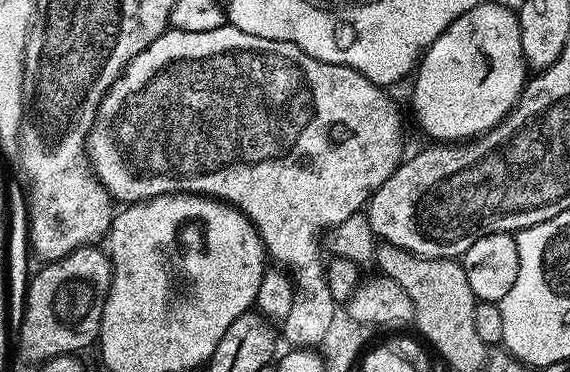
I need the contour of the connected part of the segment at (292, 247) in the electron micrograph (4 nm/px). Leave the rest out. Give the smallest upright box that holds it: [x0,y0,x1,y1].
[85,25,405,317]

